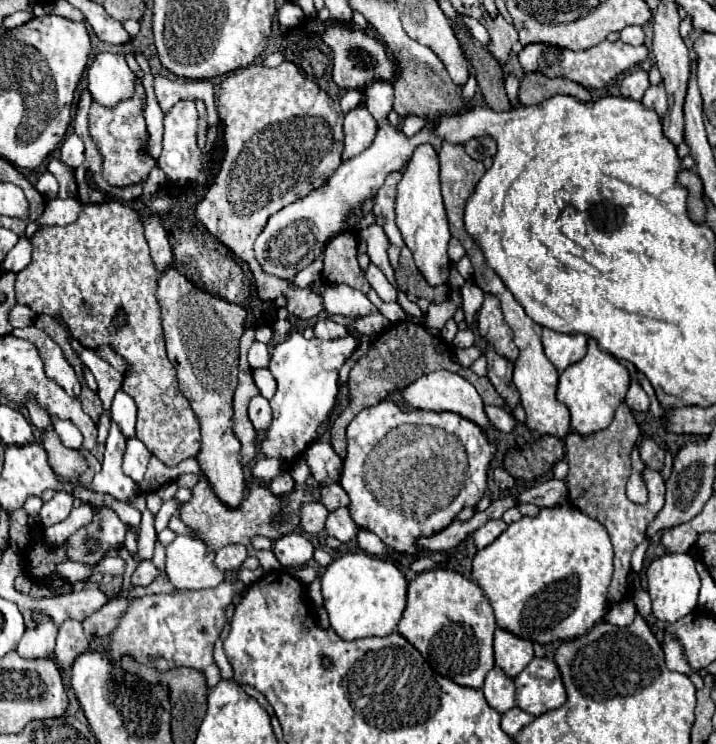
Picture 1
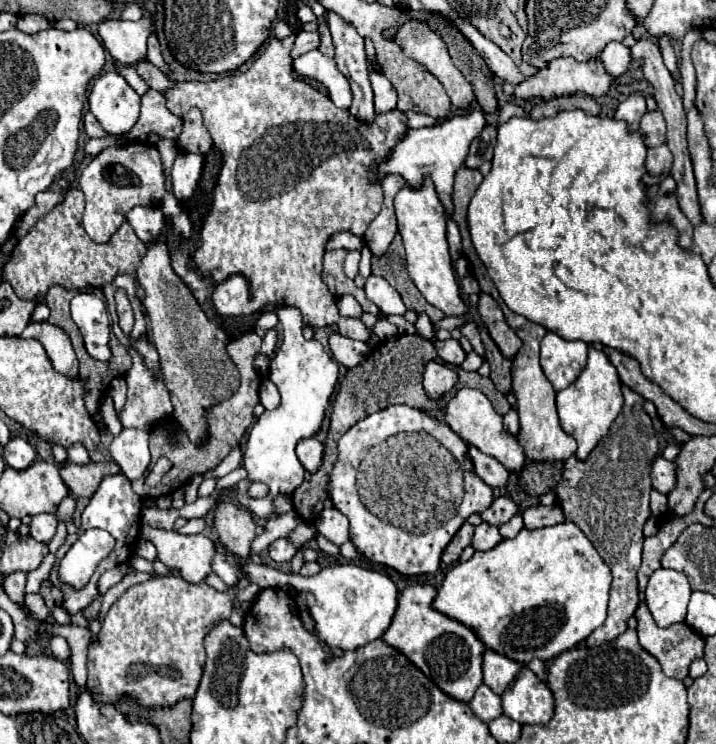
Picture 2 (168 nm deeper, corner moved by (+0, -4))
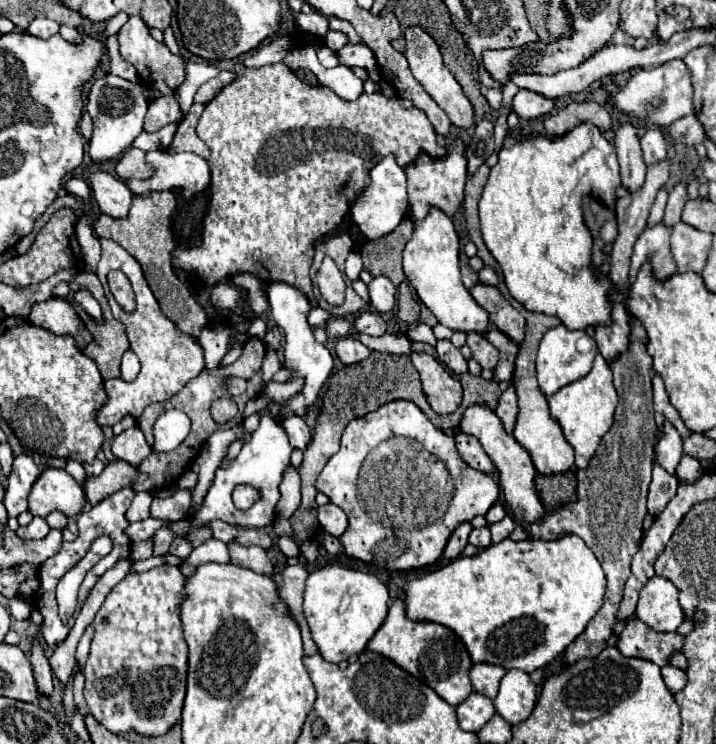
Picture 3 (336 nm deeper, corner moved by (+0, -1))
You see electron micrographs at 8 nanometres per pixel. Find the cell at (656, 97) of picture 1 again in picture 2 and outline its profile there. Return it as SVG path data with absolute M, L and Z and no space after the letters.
M659 110L647 112L643 116L643 120L641 120L639 132L643 132L643 142L647 144L647 148L655 148L655 144L663 144L665 142L665 120L663 120L663 114Z

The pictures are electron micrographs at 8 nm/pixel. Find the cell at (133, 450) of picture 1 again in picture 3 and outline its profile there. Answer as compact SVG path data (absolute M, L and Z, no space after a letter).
M131 427L113 439L111 451L117 459L127 461L133 467L139 467L141 461L153 453L153 447L145 441L139 427Z

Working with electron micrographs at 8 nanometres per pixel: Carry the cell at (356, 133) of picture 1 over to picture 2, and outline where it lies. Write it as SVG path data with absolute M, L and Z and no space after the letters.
M329 12L327 24L331 30L333 46L335 46L335 64L343 76L347 76L353 90L353 104L349 112L363 120L373 122L373 90L369 84L369 70L365 64L365 44L357 30L341 20L337 14Z

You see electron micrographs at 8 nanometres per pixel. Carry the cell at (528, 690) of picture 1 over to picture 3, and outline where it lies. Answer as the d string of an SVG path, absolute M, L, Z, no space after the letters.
M509 669L501 679L499 693L493 701L497 713L511 725L525 721L537 701L537 687L529 673L521 669Z

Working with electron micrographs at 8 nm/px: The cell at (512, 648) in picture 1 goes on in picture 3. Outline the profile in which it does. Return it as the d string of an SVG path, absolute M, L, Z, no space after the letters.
M475 663L471 669L471 683L473 689L495 699L497 691L499 691L499 681L501 677L507 673L507 669L503 669L501 665L489 665L489 663Z

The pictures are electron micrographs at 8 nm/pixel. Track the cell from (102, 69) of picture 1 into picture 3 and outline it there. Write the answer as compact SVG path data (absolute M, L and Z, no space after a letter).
M109 73L93 83L87 97L87 111L93 119L93 137L89 141L89 155L93 161L103 161L103 159L119 157L143 131L147 101L141 93L139 83L131 83Z

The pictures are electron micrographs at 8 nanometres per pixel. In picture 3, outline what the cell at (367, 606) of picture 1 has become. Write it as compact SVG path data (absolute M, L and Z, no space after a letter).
M341 565L321 567L307 577L303 615L311 629L313 641L325 661L341 663L349 655L359 655L375 631L383 625L389 611L389 591L385 583L363 571Z

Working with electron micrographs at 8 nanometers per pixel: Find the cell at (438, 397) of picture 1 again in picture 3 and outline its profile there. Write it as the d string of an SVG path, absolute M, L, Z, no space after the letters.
M473 403L463 411L459 431L467 433L467 435L475 435L479 439L479 443L483 445L485 453L495 463L495 467L499 471L499 479L501 479L501 489L505 493L505 501L511 507L511 515L515 517L515 521L517 523L537 521L545 513L545 509L543 509L543 503L539 501L535 485L533 485L533 479L535 479L533 461L531 461L527 449L513 435L509 435L505 431L503 421L497 417L497 413L483 403Z

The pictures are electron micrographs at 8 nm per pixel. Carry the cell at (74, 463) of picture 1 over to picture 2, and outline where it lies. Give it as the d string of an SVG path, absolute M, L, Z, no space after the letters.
M65 462L61 468L61 478L69 486L69 490L75 496L91 498L95 494L95 488L99 488L101 480L105 476L111 476L119 472L119 466L115 462L103 462L103 464L87 464L87 466L77 466L71 462Z

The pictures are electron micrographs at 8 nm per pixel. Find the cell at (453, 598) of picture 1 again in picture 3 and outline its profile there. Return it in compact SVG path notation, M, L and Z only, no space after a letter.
M395 599L389 607L389 615L379 631L367 645L375 653L383 653L383 657L395 661L399 667L407 669L413 677L427 683L435 693L445 699L449 705L459 705L473 691L469 671L473 667L471 655L463 641L445 625L433 621L413 621L407 617L407 603L403 599Z

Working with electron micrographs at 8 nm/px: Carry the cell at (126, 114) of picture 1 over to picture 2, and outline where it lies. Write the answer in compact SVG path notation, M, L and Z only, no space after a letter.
M87 112L87 114L83 116L83 130L85 130L85 134L87 134L89 138L103 138L103 136L109 136L109 134L99 126L99 122L95 120L95 116L93 116L91 112Z

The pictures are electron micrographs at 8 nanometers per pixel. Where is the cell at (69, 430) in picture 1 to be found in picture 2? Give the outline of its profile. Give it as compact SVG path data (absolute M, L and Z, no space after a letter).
M73 444L73 446L69 448L69 460L71 460L73 464L89 464L89 462L91 462L89 452L87 452L81 444Z

